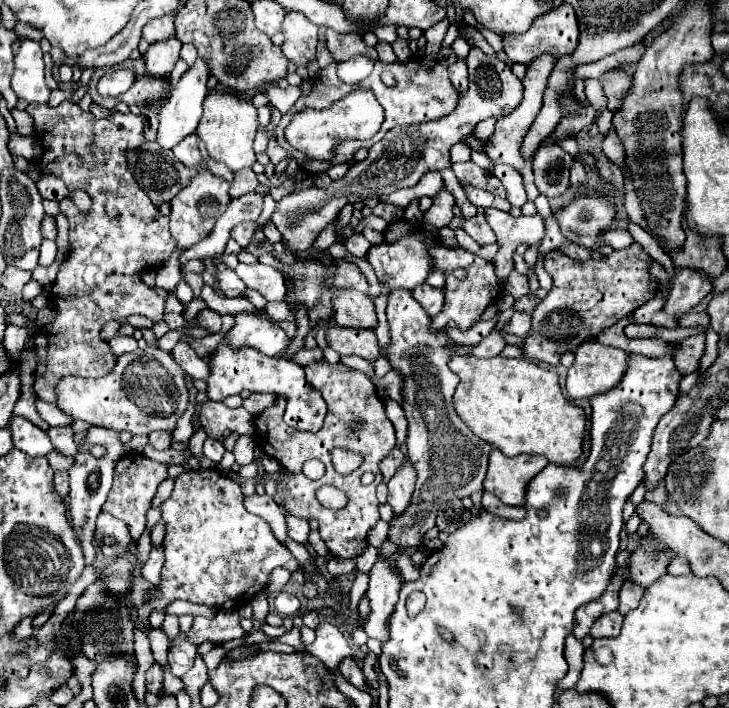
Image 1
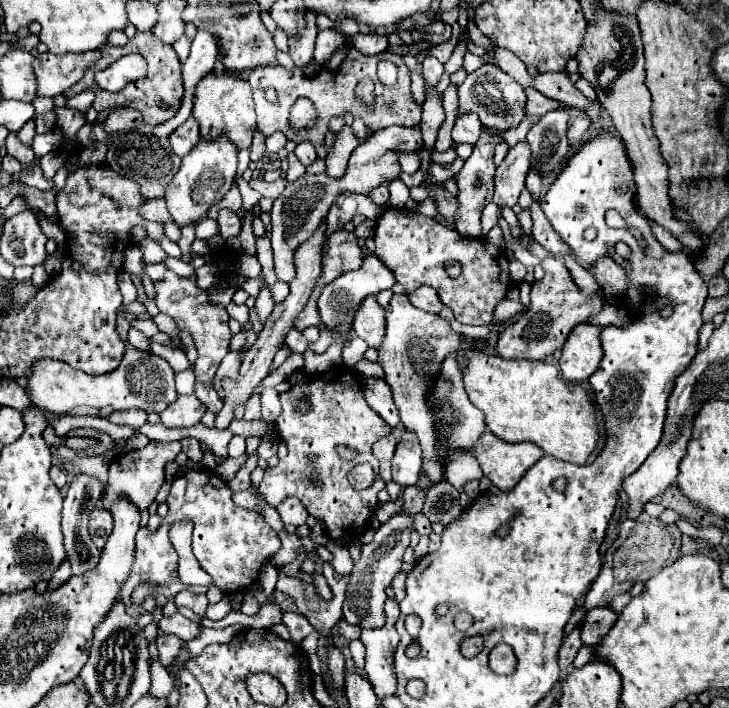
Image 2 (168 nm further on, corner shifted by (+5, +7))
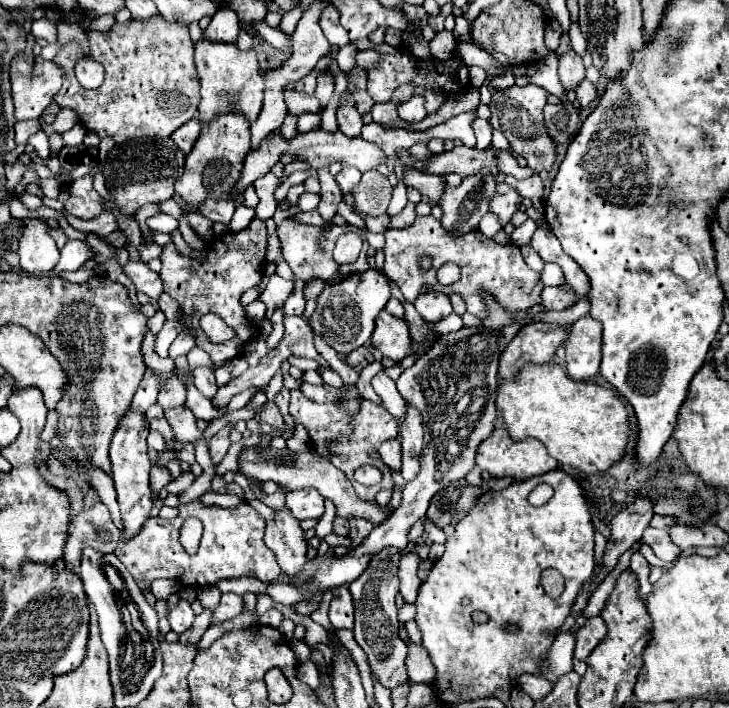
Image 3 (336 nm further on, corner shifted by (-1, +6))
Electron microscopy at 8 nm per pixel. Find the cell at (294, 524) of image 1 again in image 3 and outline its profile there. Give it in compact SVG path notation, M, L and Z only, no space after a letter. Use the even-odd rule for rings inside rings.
M295 490L287 492L287 510L297 518L317 520L323 514L323 496L317 490Z

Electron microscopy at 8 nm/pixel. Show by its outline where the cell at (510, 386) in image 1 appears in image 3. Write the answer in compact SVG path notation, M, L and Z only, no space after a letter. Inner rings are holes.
M557 362L525 364L515 378L501 380L495 404L503 426L515 442L537 438L561 466L581 474L607 470L625 452L629 412L619 394L593 382L571 380Z

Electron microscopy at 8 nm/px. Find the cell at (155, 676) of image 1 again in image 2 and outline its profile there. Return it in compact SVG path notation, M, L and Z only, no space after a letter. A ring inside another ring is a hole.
M159 635L157 637L157 649L159 649L159 657L161 657L161 663L165 667L169 667L175 657L179 655L183 647L183 641L179 637L173 637L173 635Z

